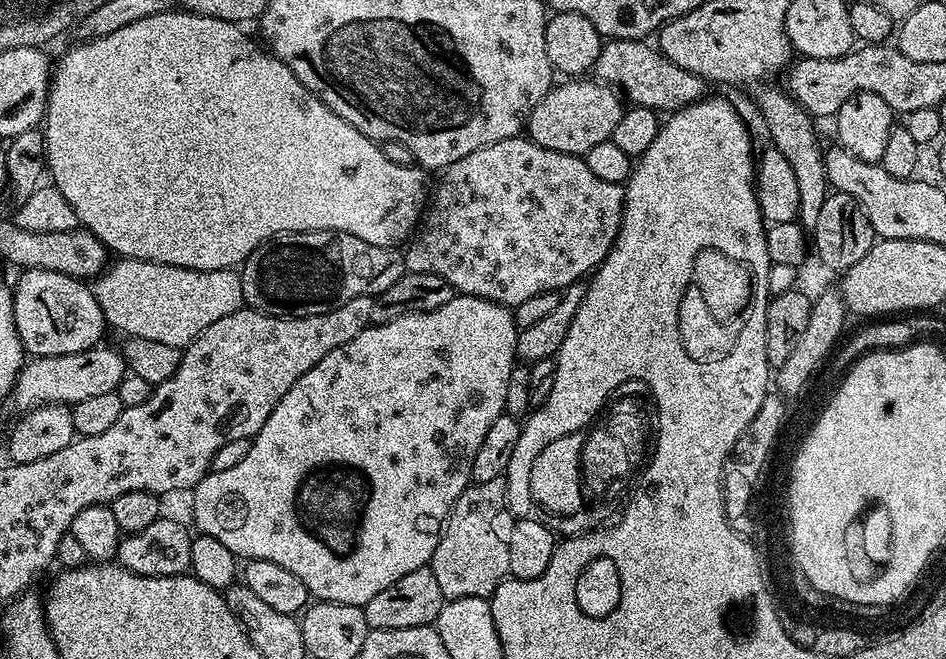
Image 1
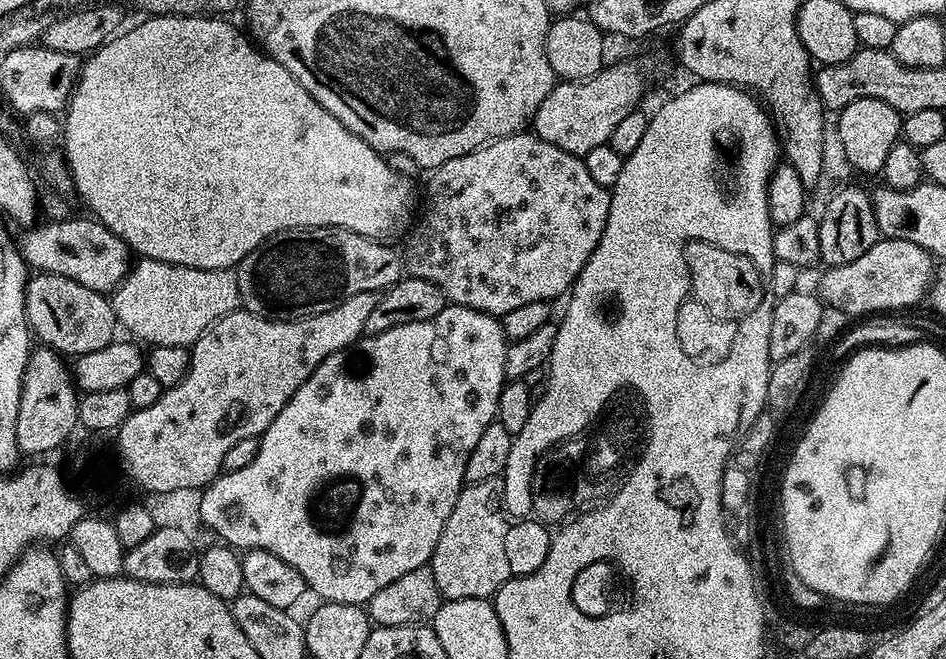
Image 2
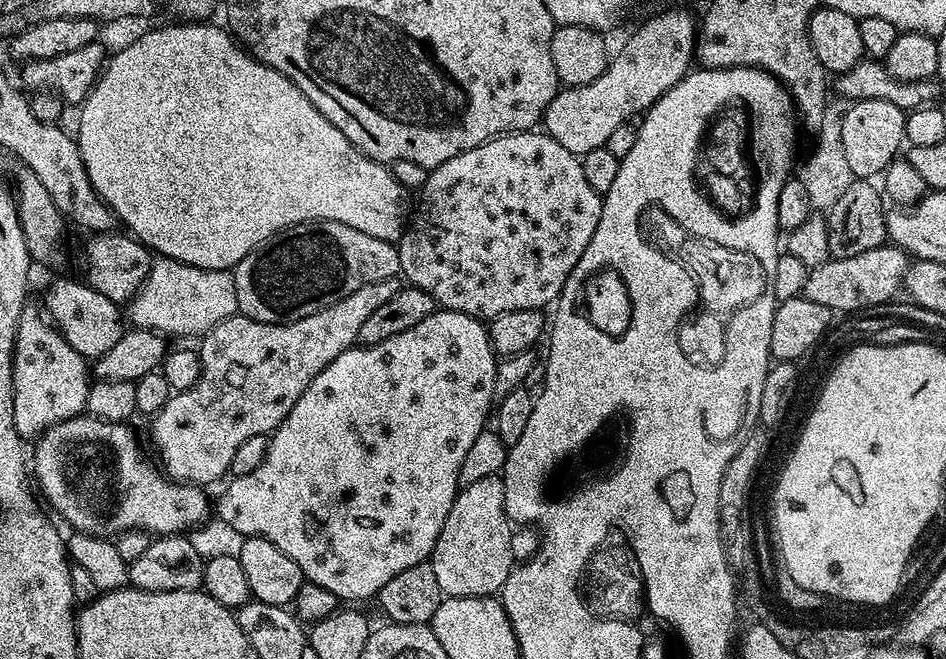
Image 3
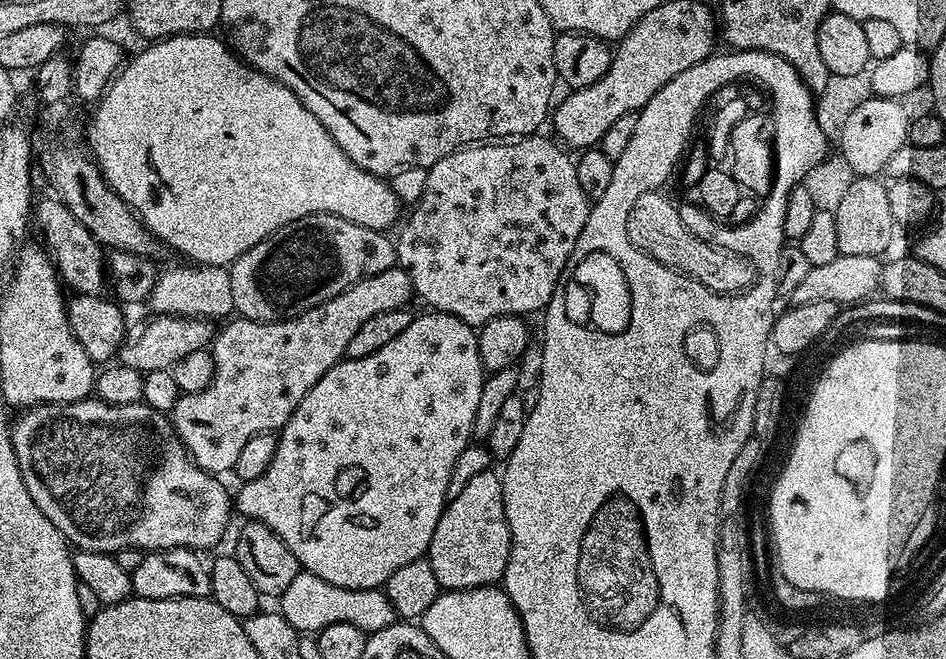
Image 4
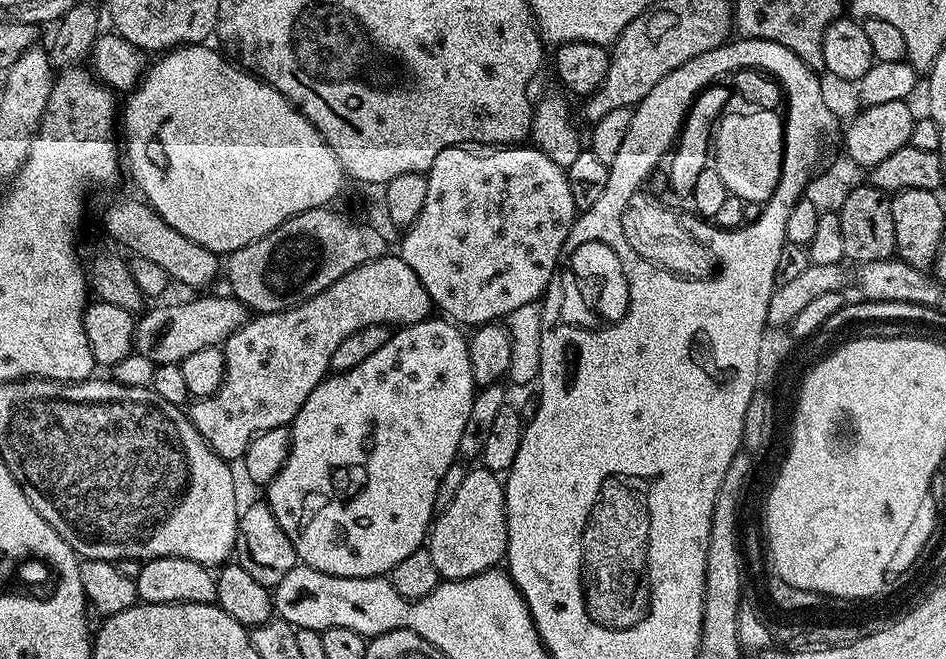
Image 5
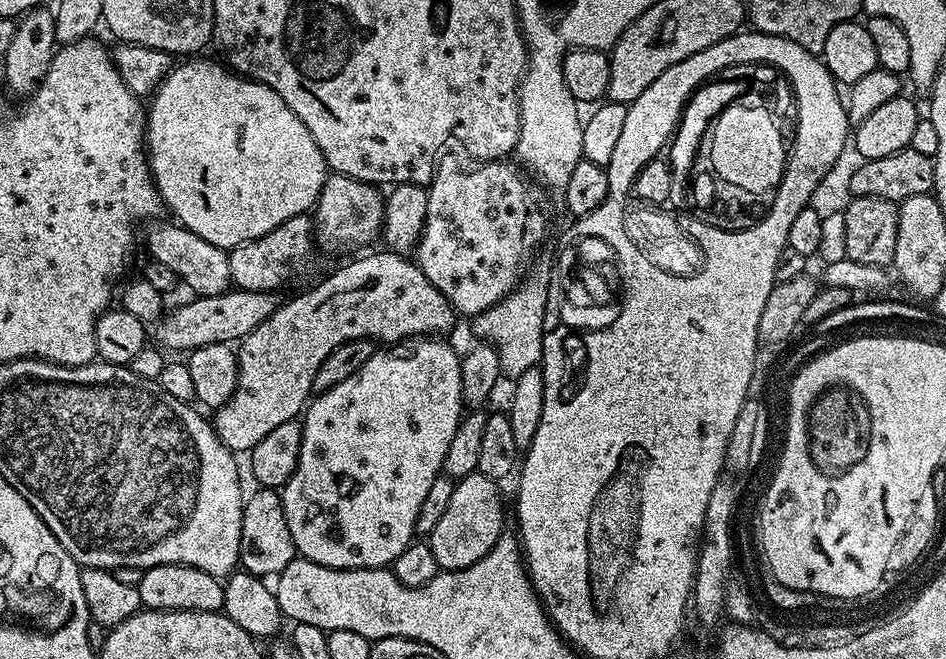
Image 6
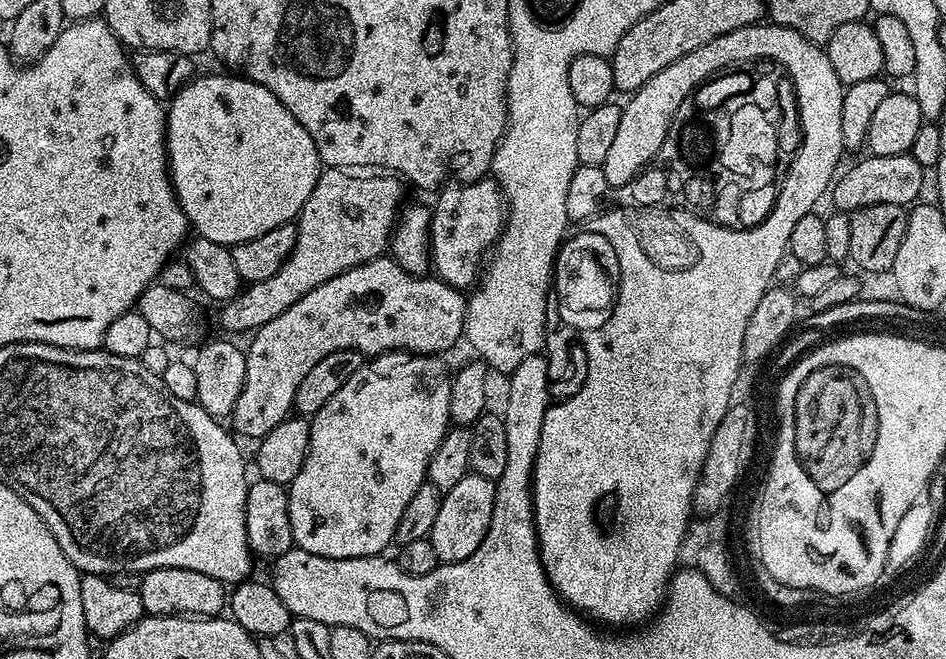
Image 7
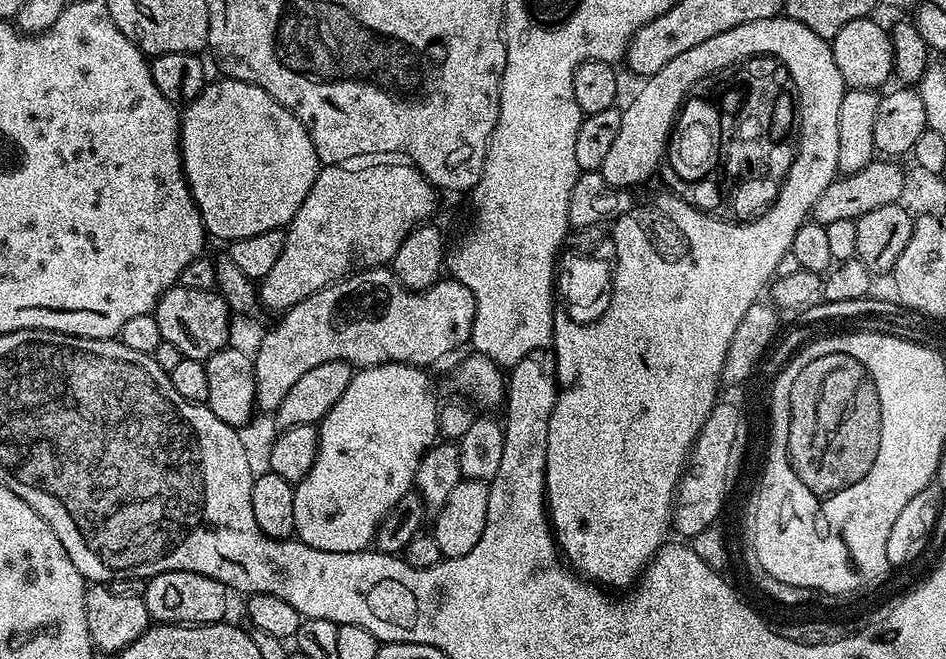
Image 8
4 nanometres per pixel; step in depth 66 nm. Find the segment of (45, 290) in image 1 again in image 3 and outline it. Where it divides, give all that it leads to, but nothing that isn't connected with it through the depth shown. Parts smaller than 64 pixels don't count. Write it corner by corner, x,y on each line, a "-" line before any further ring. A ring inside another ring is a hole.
77,280
54,281
48,288
44,304
48,307
47,315
51,323
63,334
71,348
78,350
80,356
95,358
106,354
106,350
118,342
126,330
126,324
120,321
121,309
110,302
106,294
98,294
98,290
94,290
88,283

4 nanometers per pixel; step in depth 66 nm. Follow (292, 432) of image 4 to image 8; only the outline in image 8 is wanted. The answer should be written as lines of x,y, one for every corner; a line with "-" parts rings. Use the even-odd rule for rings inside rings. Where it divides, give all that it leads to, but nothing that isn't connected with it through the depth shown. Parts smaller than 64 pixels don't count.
376,364
372,368
362,368
353,371
350,378
350,386
342,390
338,402
330,406
330,410
318,421
320,429
320,449
314,458
314,466
302,477
299,484
295,485
294,494
294,526
295,535
306,546
314,546
318,550
327,552
362,552
375,541
378,526
386,518
386,514
406,493
413,491
416,483
416,471
420,465
420,459
425,456
429,448
437,443
440,430
440,408
436,404
436,396
432,393
432,380
427,376
423,367
414,364

